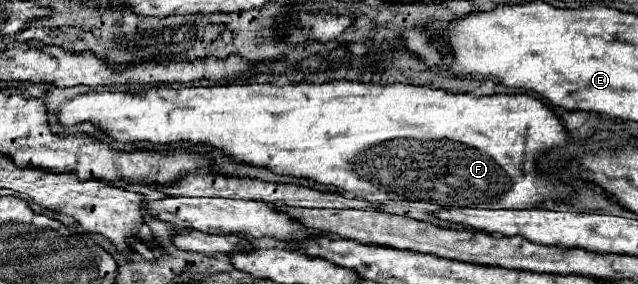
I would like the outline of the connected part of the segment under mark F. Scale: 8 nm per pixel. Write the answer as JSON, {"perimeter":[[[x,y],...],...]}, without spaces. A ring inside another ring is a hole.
{"perimeter":[[[330,81],[324,85],[316,83],[290,83],[290,85],[272,85],[272,83],[234,83],[234,85],[214,85],[214,87],[150,87],[142,89],[136,93],[120,93],[120,91],[104,91],[96,93],[90,91],[86,95],[76,95],[74,99],[62,103],[58,109],[58,123],[64,127],[72,127],[78,123],[92,123],[98,127],[102,133],[110,135],[118,143],[140,143],[148,141],[152,145],[170,145],[176,141],[190,141],[190,143],[206,143],[214,149],[220,149],[230,161],[234,163],[246,163],[254,167],[264,167],[272,173],[278,175],[290,175],[298,179],[312,179],[322,185],[334,185],[338,191],[352,193],[356,197],[362,197],[370,203],[386,203],[396,197],[404,199],[420,199],[428,201],[440,207],[446,207],[446,203],[468,203],[468,207],[536,207],[542,201],[556,201],[560,203],[562,199],[570,197],[572,189],[562,183],[552,183],[546,177],[536,173],[536,159],[552,149],[560,147],[566,143],[566,129],[560,125],[558,117],[536,97],[530,95],[488,95],[488,97],[474,97],[474,95],[454,95],[442,89],[432,89],[432,87],[420,87],[420,85],[408,85],[408,83],[392,83],[392,85],[372,85],[372,83],[358,83],[358,81]]]}

